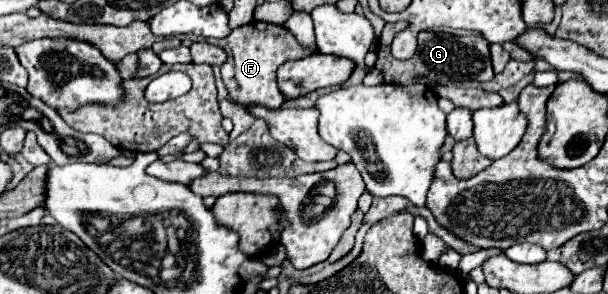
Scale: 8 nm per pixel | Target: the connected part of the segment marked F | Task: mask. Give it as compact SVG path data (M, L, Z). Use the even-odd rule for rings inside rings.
M250 22L246 26L232 30L228 38L204 38L204 40L226 50L228 60L222 66L222 80L228 88L232 102L242 104L242 106L262 104L266 108L280 108L284 102L284 96L280 88L276 86L278 66L288 60L298 60L308 54L314 54L316 50L316 44L304 48L290 30L278 24L268 24L268 22ZM272 84L276 88L272 88Z

